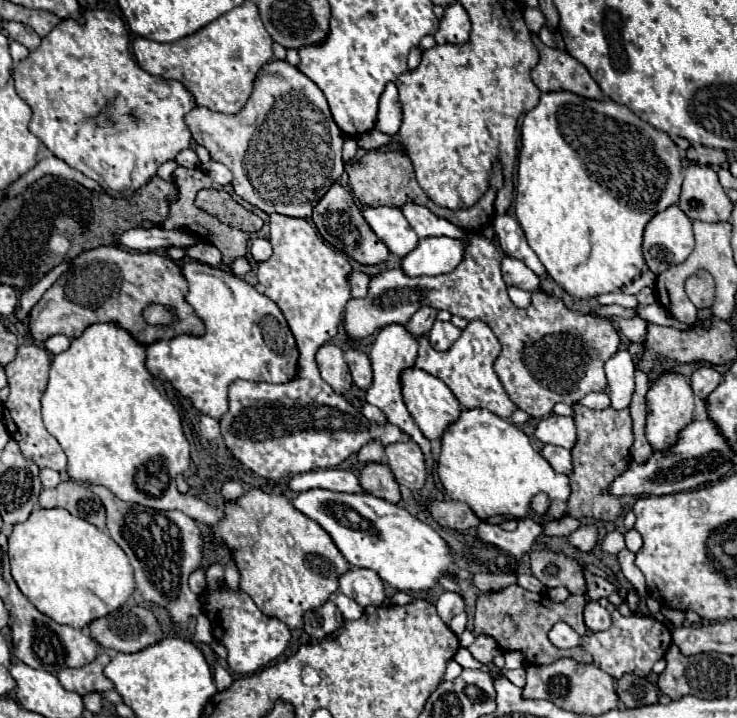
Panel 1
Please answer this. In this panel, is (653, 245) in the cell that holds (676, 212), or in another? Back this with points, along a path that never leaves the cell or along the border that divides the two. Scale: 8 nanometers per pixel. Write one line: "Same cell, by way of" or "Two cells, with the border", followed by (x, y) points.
Same cell, by way of (659, 228)

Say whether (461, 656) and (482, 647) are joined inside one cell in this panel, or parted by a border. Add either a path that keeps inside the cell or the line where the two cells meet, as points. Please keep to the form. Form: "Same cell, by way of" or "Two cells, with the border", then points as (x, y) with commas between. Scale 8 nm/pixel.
Two cells, with the border (468, 648), (468, 651), (470, 651), (472, 657), (474, 657), (476, 661), (479, 661), (481, 664), (492, 665)

